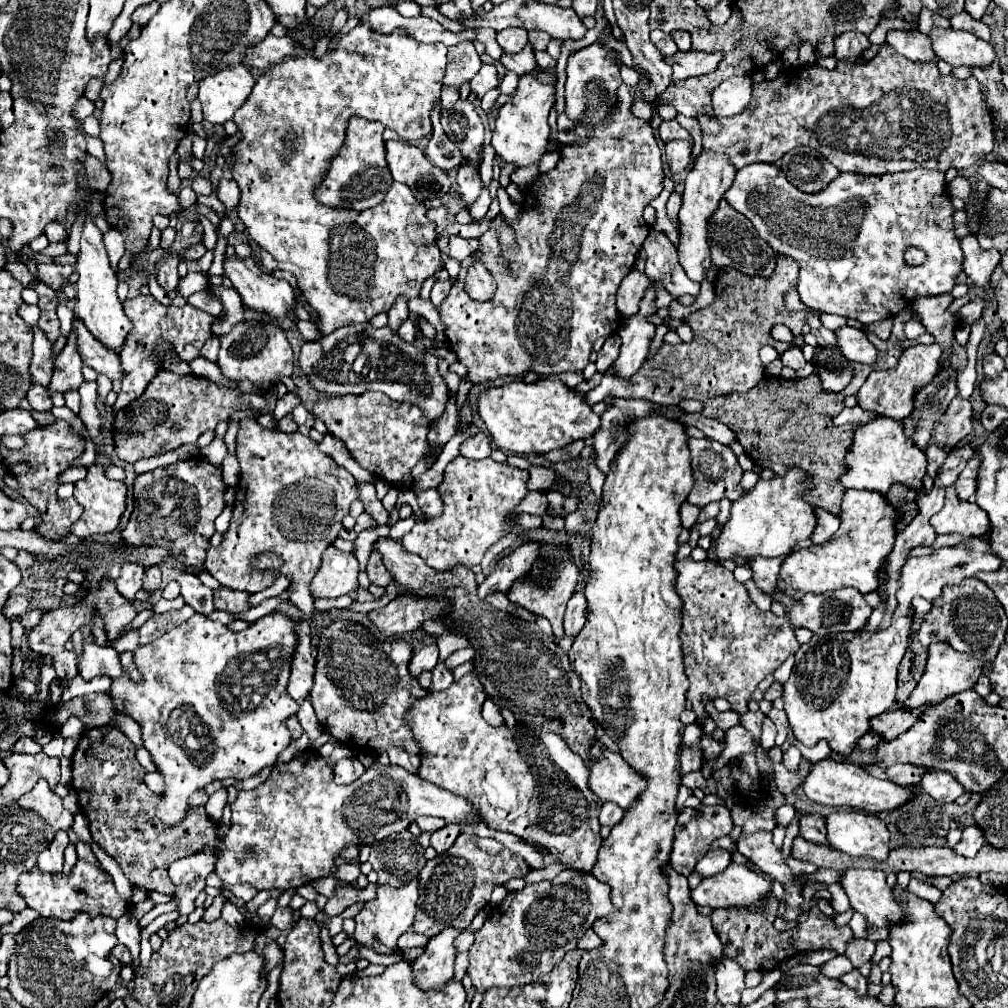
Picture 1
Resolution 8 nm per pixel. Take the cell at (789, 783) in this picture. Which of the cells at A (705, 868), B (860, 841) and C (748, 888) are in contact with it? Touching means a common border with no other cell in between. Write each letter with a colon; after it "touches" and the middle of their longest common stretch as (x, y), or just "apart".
A: apart
B: apart
C: apart

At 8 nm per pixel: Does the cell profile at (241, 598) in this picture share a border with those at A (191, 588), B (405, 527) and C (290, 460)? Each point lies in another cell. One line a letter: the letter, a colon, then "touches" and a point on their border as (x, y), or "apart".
A: touches (213, 600)
B: apart
C: touches (236, 589)

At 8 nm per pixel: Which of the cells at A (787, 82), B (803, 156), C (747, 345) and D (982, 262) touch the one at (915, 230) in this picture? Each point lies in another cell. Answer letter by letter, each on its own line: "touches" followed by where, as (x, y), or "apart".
A: touches (894, 172)
B: touches (799, 188)
C: touches (795, 262)
D: touches (962, 254)

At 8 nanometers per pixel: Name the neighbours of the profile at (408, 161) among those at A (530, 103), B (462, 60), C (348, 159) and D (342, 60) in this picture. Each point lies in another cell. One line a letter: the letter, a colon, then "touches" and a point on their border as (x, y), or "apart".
A: apart
B: apart
C: touches (387, 162)
D: touches (410, 189)

